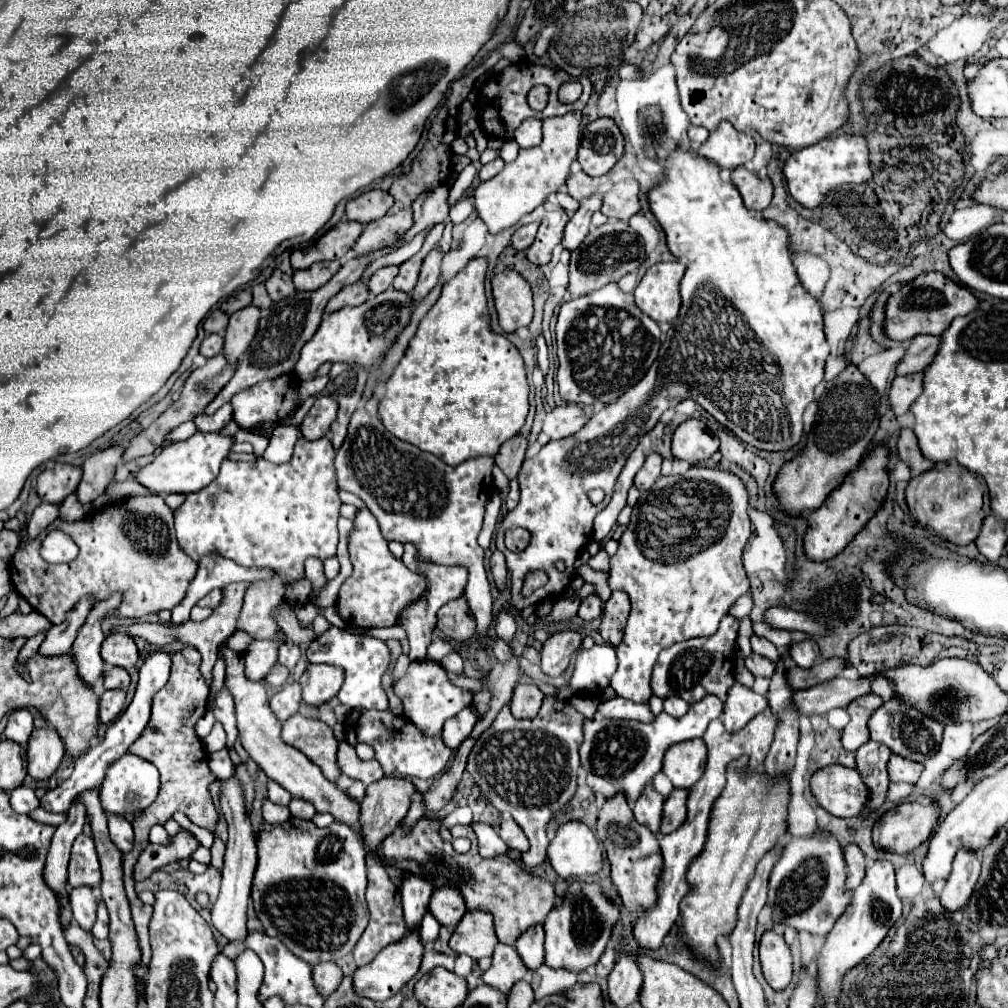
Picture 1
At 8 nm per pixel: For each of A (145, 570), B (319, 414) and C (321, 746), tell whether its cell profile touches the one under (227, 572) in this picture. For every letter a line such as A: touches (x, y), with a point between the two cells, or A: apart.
A: touches (188, 587)
B: apart
C: apart

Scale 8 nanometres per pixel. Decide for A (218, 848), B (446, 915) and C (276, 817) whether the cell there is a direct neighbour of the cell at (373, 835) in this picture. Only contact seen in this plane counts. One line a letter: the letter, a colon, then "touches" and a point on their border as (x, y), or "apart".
A: apart
B: apart
C: apart

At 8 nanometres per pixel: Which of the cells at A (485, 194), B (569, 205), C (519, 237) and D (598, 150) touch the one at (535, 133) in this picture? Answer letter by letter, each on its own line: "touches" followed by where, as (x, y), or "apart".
A: touches (541, 139)
B: apart
C: apart
D: apart

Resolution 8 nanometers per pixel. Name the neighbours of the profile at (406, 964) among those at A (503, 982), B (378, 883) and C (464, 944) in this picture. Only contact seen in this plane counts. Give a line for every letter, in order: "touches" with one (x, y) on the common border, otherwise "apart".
A: apart
B: touches (381, 950)
C: apart

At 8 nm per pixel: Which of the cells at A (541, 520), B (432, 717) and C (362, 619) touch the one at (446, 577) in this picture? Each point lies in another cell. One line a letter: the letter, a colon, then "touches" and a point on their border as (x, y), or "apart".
A: apart
B: touches (419, 660)
C: touches (423, 591)

